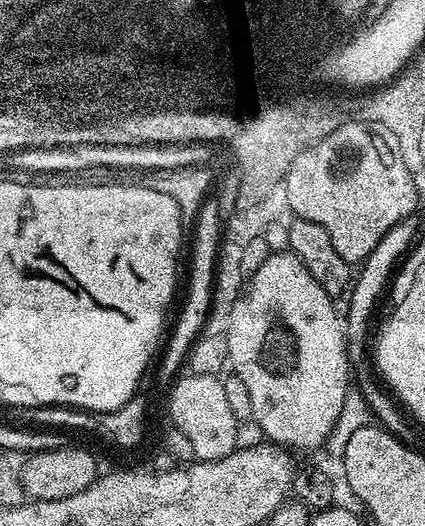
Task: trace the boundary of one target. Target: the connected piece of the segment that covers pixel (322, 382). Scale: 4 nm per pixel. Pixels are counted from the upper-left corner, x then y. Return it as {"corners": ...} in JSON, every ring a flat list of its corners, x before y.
{"corners":[[272,251,268,257,256,271,252,278,248,281,246,288,241,296,232,305,229,313,226,336,228,339,228,359,234,375,238,379,242,379,242,383,246,383,246,391,250,391,250,403,252,404,252,417,262,427,265,438,271,444,281,446,289,451,297,451,308,453,311,449,325,448,327,439,332,433,332,428,336,426,338,415,342,411,342,399,346,399,346,395,350,391,348,385,348,371,350,364,348,362,347,339,345,337,345,322,342,320,341,314,336,314,336,309,332,306,334,301,333,294,327,293,326,290,318,283,318,279,314,279,314,275,310,275,310,271,306,271,303,263,296,258,290,251]]}

